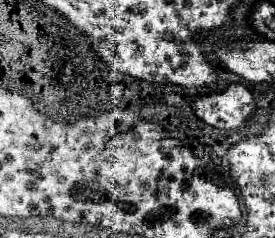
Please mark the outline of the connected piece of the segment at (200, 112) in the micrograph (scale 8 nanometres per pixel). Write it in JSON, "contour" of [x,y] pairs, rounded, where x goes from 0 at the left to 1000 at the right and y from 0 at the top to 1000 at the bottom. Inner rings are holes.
{"contour":[[[836,345],[807,387],[698,403],[691,454],[735,513],[807,546],[851,546],[895,513],[931,445],[916,387],[887,353]]]}

